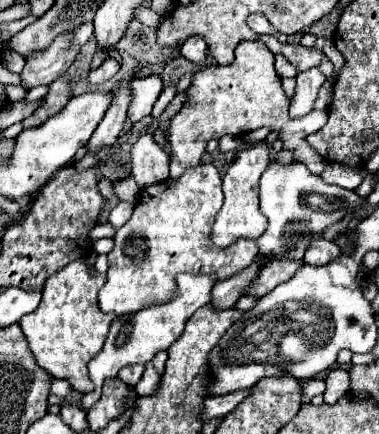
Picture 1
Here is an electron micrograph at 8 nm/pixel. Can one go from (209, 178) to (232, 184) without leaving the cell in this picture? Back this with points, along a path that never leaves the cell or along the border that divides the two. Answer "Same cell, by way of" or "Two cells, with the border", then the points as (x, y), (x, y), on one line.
Two cells, with the border (221, 172), (224, 202), (212, 225), (211, 240), (220, 249), (230, 248), (234, 243), (242, 239), (255, 240)

